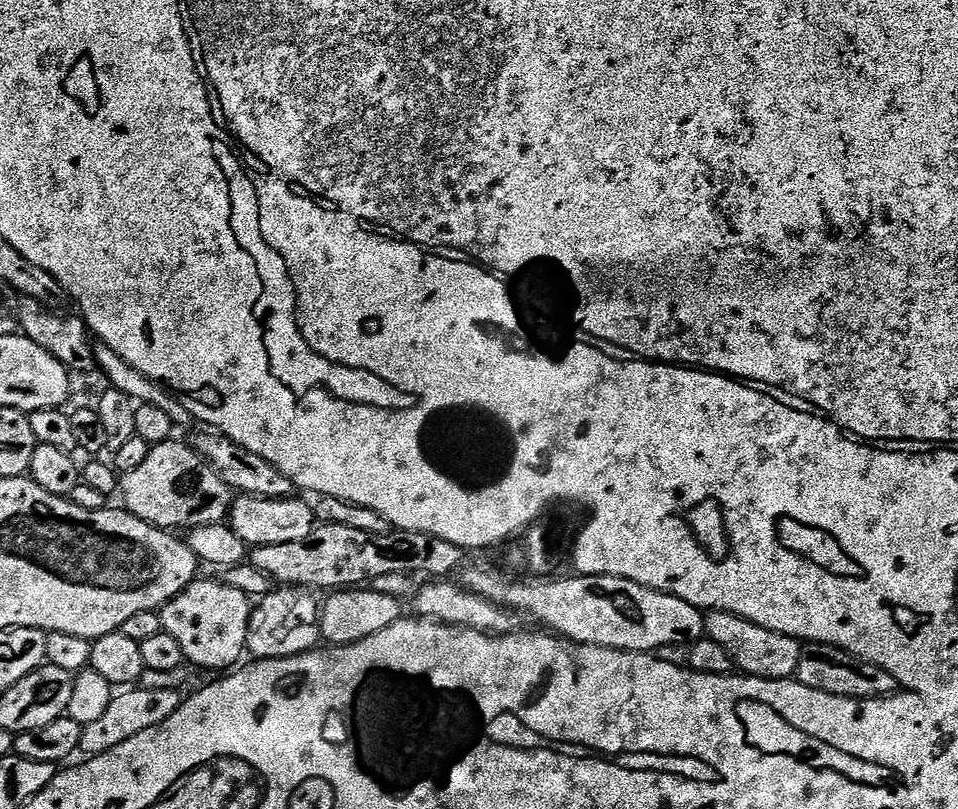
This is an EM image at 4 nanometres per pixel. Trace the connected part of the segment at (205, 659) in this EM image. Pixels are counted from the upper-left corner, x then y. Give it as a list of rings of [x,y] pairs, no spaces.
[[[197,578],[185,592],[178,594],[159,609],[159,614],[163,631],[169,632],[177,639],[189,665],[228,670],[239,665],[240,655],[245,655],[248,646],[246,634],[253,607],[253,601],[242,590],[234,589],[219,579]]]

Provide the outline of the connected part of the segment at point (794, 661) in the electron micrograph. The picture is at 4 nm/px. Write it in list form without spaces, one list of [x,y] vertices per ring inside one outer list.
[[[709,611],[704,617],[704,631],[711,640],[724,647],[726,654],[732,656],[735,667],[741,673],[773,682],[788,682],[796,675],[802,651],[799,640],[766,630],[766,626],[758,626],[729,612]]]

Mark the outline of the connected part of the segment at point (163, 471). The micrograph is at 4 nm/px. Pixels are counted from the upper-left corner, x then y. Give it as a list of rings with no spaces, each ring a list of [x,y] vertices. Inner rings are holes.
[[[178,440],[153,444],[146,462],[138,470],[123,473],[119,491],[124,492],[124,500],[129,504],[125,505],[139,520],[165,530],[191,530],[225,523],[232,510],[233,489],[191,443],[179,444]]]

